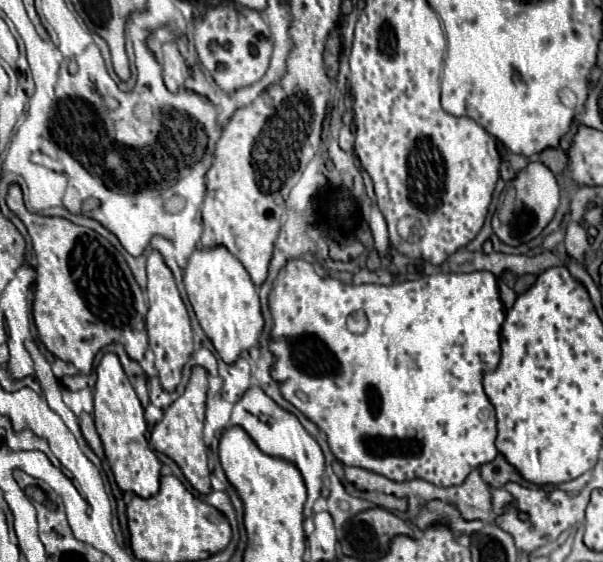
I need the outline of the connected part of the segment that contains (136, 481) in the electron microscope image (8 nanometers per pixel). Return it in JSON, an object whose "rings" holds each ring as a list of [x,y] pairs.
{"rings":[[[106,353],[96,369],[96,385],[94,385],[94,423],[96,431],[102,439],[106,459],[114,473],[116,485],[122,491],[128,491],[138,497],[154,497],[160,489],[160,461],[154,451],[150,451],[146,441],[146,419],[140,399],[136,397],[124,369],[114,353]]]}

